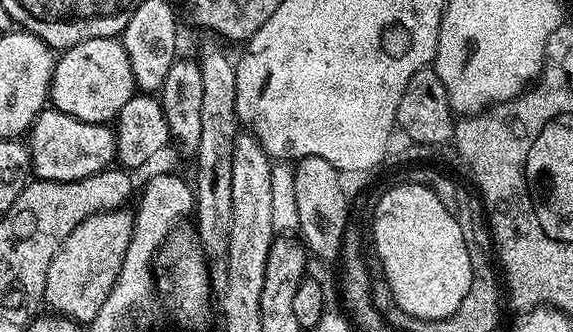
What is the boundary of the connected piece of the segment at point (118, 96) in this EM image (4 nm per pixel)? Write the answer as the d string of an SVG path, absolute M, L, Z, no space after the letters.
M117 38L80 41L57 56L49 102L57 111L68 113L80 121L105 123L117 120L120 109L136 94L132 77L132 61Z

